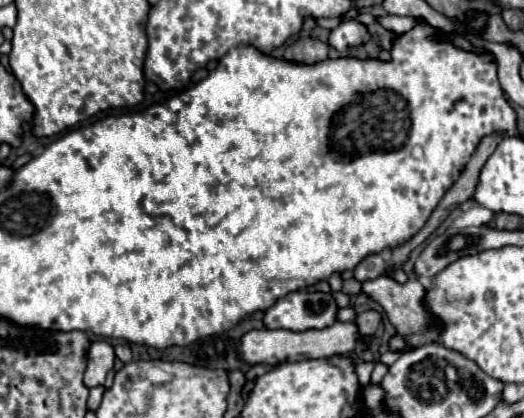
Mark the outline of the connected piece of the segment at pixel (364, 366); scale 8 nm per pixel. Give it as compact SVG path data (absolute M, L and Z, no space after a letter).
M360 361L356 365L356 373L358 373L358 379L360 379L360 385L362 387L370 385L370 373L372 373L372 369L374 369L374 363L372 361Z

